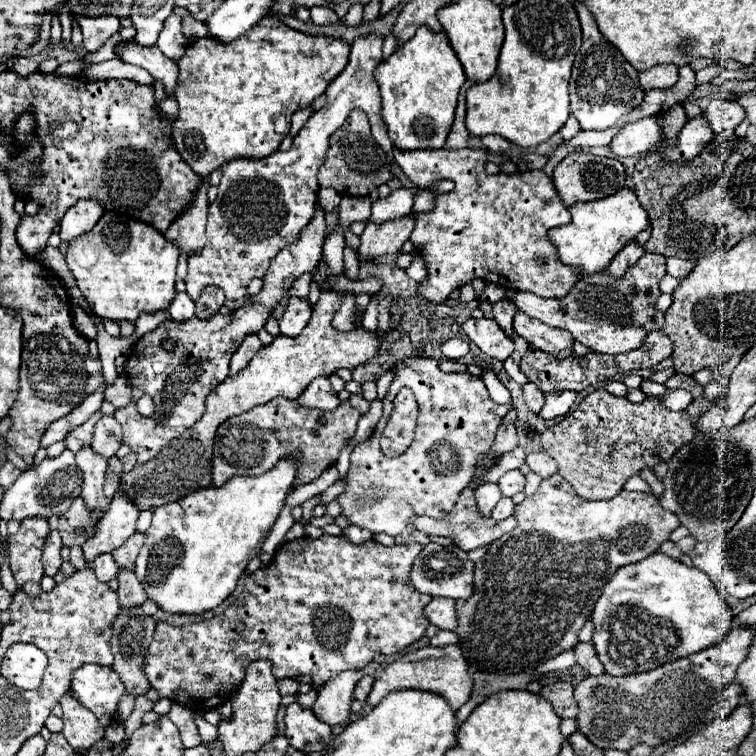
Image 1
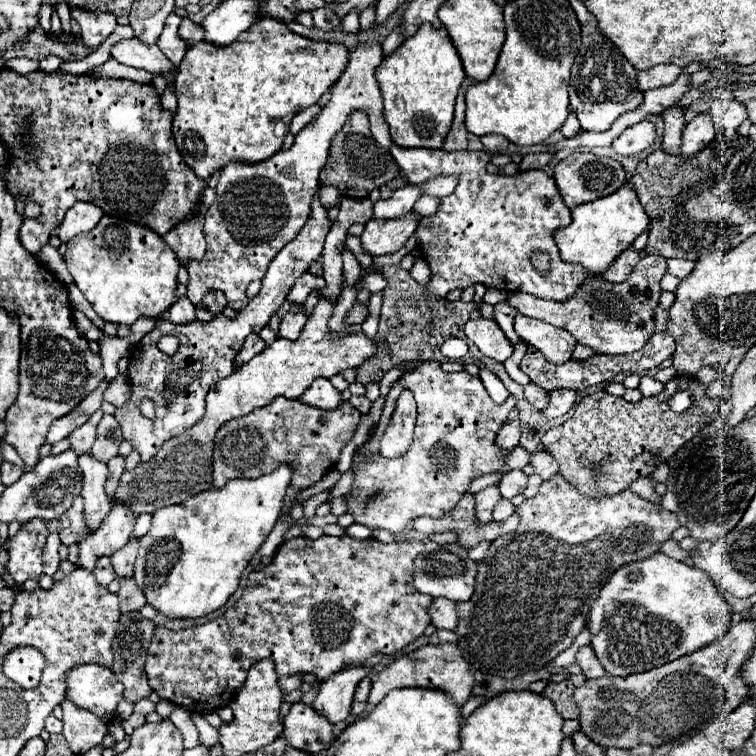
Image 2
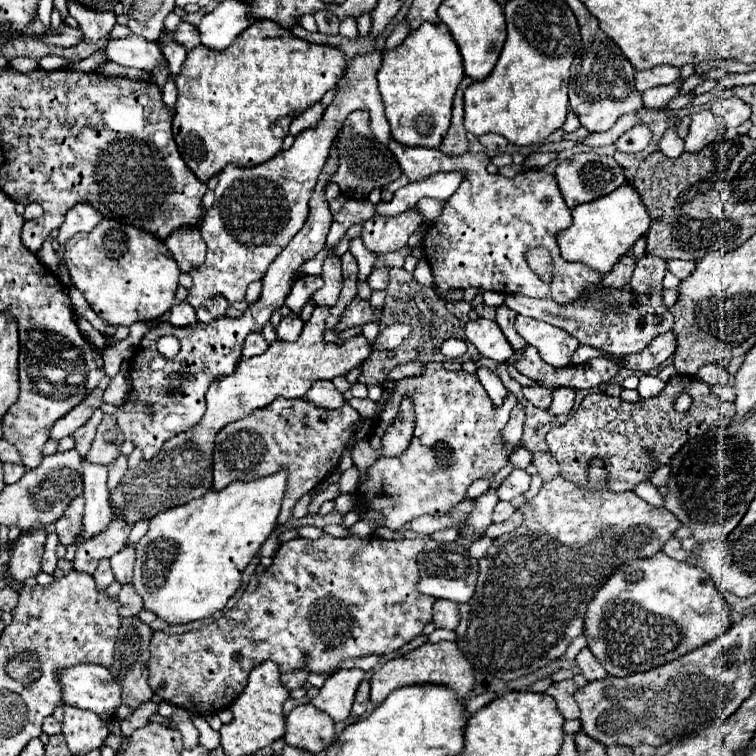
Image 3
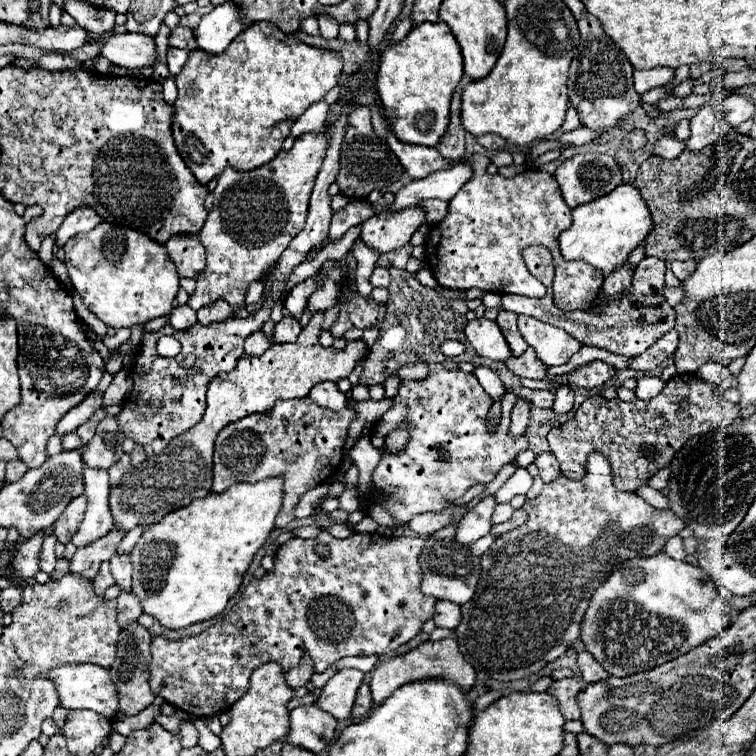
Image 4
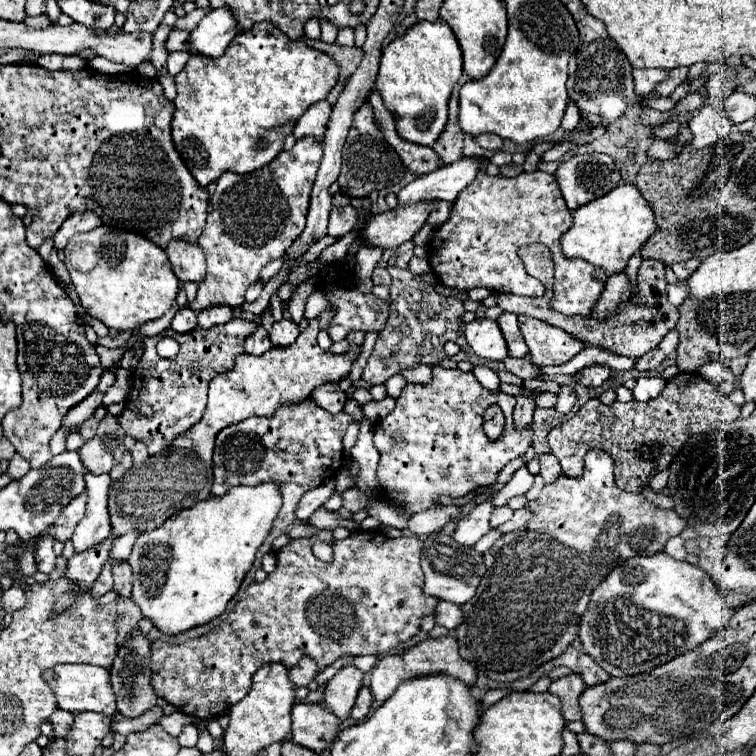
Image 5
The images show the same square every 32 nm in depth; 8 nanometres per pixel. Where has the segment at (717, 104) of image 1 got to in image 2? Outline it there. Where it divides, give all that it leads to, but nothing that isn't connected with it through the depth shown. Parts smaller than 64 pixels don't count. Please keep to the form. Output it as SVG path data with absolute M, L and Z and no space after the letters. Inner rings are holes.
M715 99L708 110L718 132L730 136L736 134L734 130L748 118L746 108L734 99Z

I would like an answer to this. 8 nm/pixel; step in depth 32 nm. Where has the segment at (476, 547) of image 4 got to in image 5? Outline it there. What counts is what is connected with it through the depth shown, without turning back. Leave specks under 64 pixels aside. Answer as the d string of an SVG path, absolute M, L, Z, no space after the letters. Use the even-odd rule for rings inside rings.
M490 530L480 542L476 542L472 548L474 548L474 552L478 552L478 554L484 554L496 540L500 538L500 532L496 532L496 530Z

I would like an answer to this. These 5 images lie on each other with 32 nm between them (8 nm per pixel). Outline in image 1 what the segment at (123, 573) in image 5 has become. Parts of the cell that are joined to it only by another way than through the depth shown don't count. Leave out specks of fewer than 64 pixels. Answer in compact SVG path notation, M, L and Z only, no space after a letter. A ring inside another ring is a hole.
M134 532L120 548L116 548L112 554L116 554L116 562L120 568L134 568L134 560L138 556L138 550L144 544L146 534L144 532Z

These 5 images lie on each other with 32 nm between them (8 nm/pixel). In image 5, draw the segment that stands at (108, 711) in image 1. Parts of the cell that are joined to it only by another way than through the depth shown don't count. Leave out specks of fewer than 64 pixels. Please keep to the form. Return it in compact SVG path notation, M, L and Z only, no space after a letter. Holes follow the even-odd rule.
M62 664L44 672L44 680L52 684L52 690L56 692L56 698L58 698L58 708L62 710L68 710L68 712L94 710L108 718L116 714L116 694L112 690L110 674L106 668L92 666L92 664Z

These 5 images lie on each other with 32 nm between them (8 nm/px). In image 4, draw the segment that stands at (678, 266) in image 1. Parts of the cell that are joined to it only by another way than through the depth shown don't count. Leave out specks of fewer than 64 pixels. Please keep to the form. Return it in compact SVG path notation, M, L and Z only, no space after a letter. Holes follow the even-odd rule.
M674 260L668 266L674 272L674 276L678 276L678 280L686 280L696 270L696 262L694 260L690 260L690 262L676 262Z

